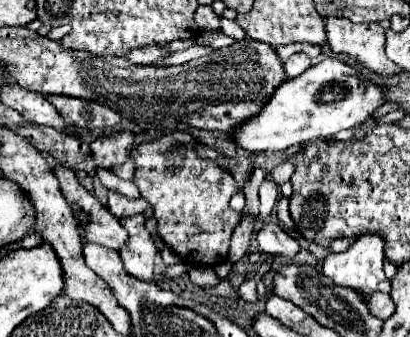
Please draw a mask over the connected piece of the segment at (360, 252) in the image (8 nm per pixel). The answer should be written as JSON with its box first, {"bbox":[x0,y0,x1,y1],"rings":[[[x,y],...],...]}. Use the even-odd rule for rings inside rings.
{"bbox":[324,235,390,293],"rings":[[[362,235],[358,237],[344,253],[328,253],[324,259],[324,275],[330,277],[336,285],[342,287],[352,287],[358,289],[362,293],[374,293],[374,291],[384,291],[390,293],[390,281],[386,279],[384,271],[382,271],[382,263],[384,263],[384,241],[378,235]]]}

